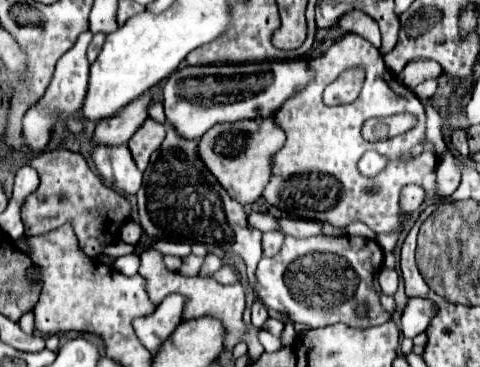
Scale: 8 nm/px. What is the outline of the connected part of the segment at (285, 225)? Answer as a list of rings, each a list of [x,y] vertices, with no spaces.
[[[292,216],[282,217],[280,220],[280,232],[286,236],[294,236],[294,238],[308,238],[308,236],[328,236],[332,238],[334,234],[326,234],[322,230],[320,222],[308,220],[305,218],[293,218]]]

